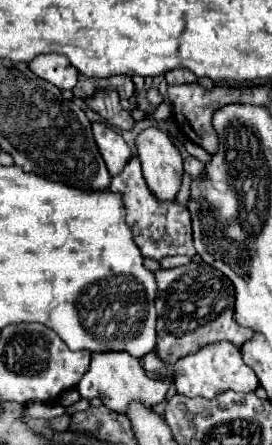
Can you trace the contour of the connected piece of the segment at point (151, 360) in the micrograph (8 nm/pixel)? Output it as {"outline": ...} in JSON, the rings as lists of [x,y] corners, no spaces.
{"outline":[[[149,352],[149,354],[145,354],[143,356],[143,366],[145,366],[145,370],[147,372],[161,372],[161,376],[165,378],[165,368],[163,368],[163,362],[157,358],[157,354],[155,352]]]}

